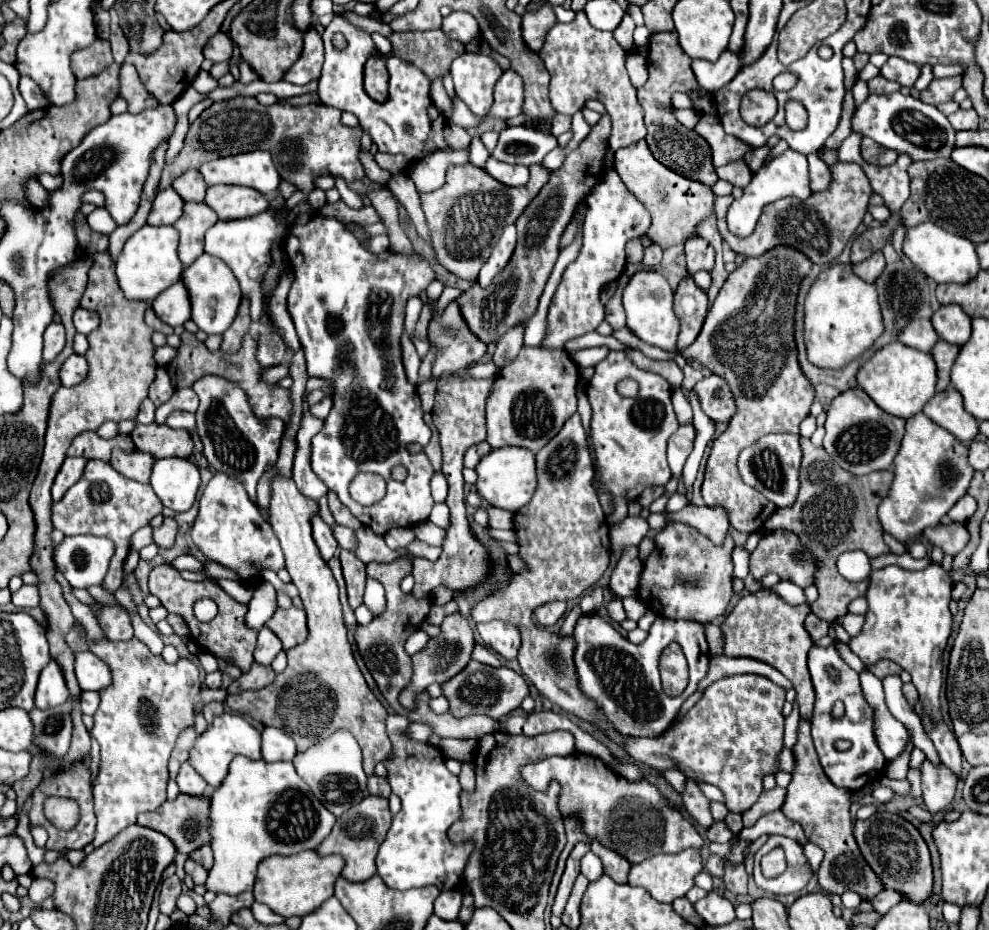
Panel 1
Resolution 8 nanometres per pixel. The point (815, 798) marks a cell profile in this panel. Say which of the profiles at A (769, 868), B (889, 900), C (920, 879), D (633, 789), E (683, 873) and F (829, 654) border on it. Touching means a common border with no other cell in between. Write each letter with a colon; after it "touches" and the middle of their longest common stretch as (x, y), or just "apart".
A: apart
B: touches (877, 894)
C: touches (865, 857)
D: apart
E: apart
F: touches (821, 764)

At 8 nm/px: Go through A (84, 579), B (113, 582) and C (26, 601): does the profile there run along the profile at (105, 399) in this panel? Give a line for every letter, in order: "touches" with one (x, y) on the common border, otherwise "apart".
A: touches (53, 560)
B: touches (51, 517)
C: touches (39, 594)

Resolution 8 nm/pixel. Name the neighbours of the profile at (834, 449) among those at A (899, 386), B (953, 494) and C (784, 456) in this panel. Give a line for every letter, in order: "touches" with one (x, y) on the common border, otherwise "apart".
A: touches (879, 406)
B: touches (899, 445)
C: apart

